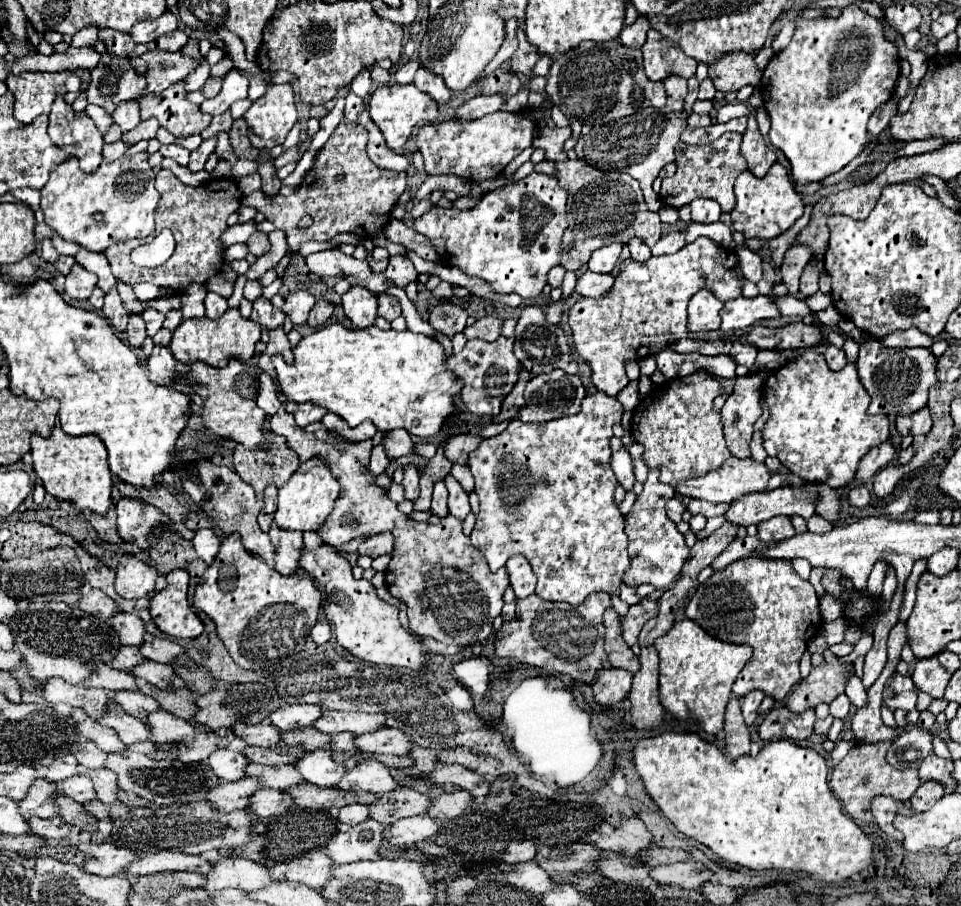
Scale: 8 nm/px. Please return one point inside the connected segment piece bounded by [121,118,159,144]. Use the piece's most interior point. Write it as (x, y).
(146, 130)

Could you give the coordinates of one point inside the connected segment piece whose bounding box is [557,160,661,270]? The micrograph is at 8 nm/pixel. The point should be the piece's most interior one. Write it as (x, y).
(611, 204)

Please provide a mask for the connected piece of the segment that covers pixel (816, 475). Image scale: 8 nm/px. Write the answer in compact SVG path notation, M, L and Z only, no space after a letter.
M809 348L801 350L797 360L769 372L763 382L763 402L769 408L769 420L763 428L763 448L769 456L777 456L787 470L803 480L819 480L831 488L847 486L855 476L861 458L889 438L889 418L883 414L867 414L871 398L867 390L863 390L863 384L855 374L855 366L849 362L843 370L835 372L827 366L823 354Z

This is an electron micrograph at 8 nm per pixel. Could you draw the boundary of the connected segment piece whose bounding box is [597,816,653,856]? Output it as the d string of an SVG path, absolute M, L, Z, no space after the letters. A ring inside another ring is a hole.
M633 816L621 824L611 836L603 836L597 846L601 850L615 850L627 856L637 856L653 846L653 834L645 828L643 820Z

